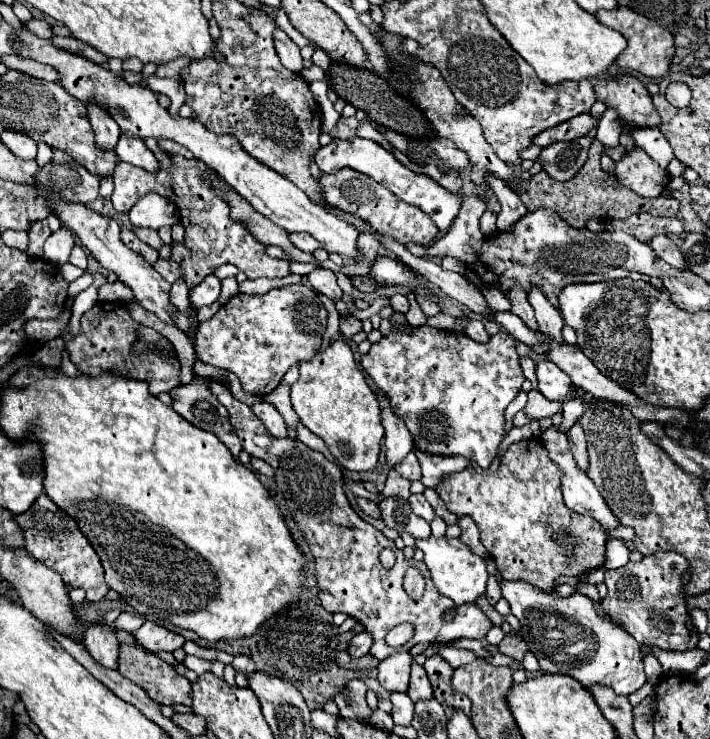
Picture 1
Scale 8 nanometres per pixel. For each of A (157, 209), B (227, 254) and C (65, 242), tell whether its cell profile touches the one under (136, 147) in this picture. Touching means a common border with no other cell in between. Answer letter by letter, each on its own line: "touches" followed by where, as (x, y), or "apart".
A: apart
B: touches (139, 166)
C: apart

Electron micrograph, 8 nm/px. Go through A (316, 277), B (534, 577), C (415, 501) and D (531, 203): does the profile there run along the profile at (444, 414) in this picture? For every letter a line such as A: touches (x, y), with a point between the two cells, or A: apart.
A: apart
B: touches (480, 469)
C: apart
D: apart

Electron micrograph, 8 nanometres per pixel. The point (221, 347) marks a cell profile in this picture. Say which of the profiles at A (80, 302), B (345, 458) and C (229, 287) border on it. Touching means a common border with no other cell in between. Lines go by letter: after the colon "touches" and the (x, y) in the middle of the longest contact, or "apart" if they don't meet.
A: apart
B: touches (308, 359)
C: touches (230, 299)

